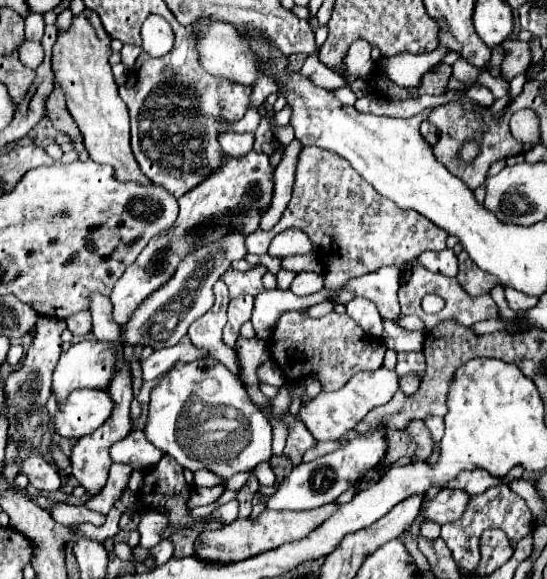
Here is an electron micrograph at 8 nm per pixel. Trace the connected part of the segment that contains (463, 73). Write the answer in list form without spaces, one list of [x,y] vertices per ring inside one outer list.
[[[458,60],[456,66],[452,66],[452,70],[454,70],[454,76],[462,82],[474,82],[474,78],[480,74],[480,70],[472,68],[472,64],[468,64],[466,60]]]

